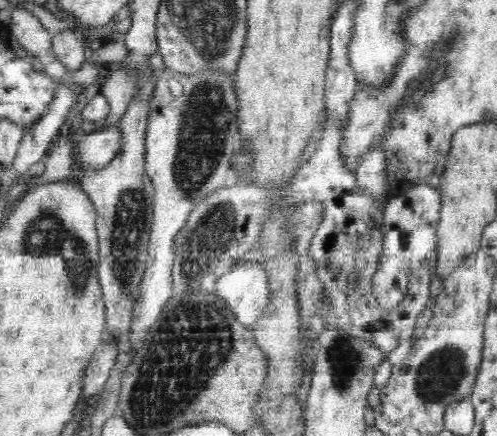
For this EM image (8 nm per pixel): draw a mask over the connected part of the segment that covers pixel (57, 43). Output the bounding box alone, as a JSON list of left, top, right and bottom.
[52,31,85,71]

